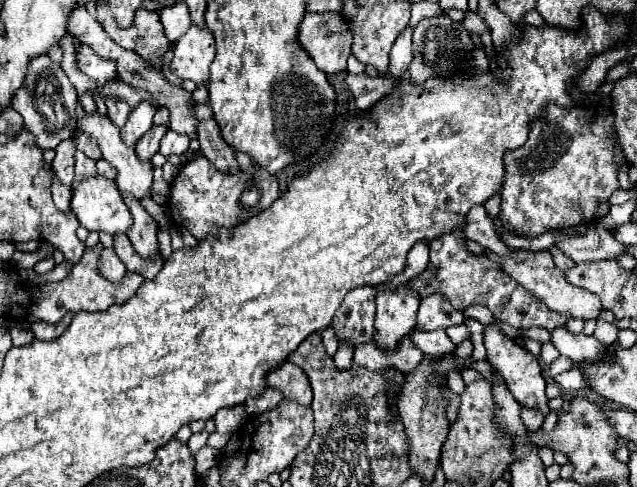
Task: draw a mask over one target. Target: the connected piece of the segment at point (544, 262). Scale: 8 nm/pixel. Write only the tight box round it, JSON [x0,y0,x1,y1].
[499,251,601,321]

